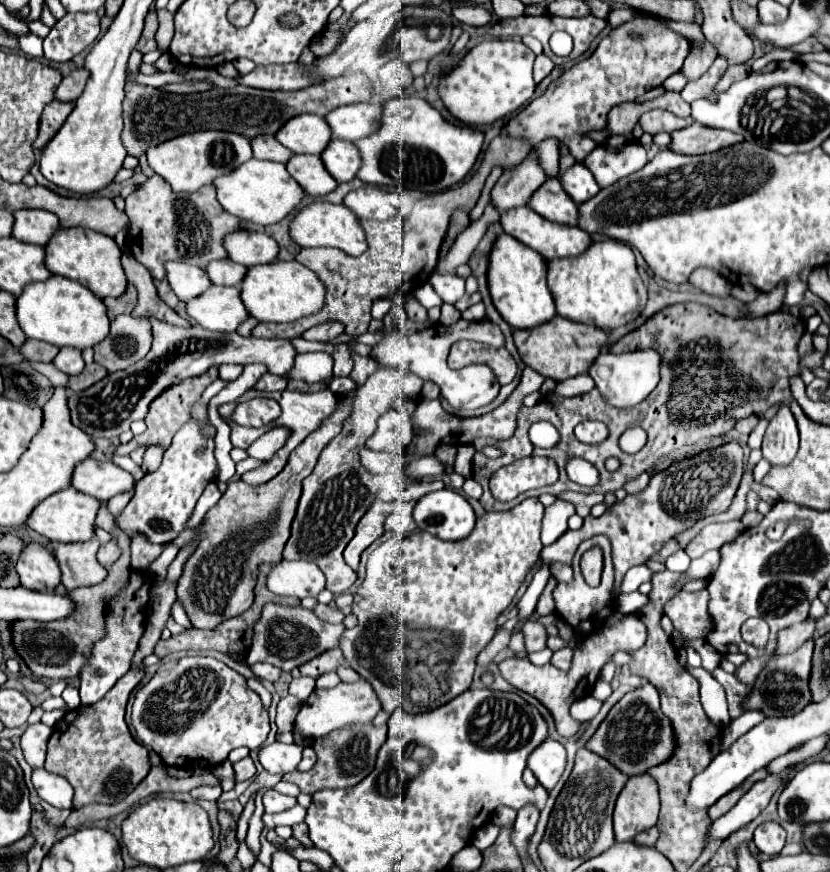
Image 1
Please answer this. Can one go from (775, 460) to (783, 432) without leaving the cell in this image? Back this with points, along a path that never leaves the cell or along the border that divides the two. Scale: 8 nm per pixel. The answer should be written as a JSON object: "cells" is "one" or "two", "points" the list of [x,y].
{"cells":"one","points":[[779,446]]}

